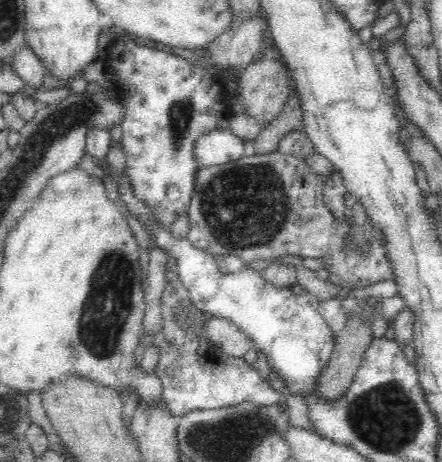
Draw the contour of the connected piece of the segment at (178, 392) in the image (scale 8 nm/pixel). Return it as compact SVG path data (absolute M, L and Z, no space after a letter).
M182 278L166 280L156 304L159 316L148 336L150 347L159 354L153 370L162 384L167 408L176 418L195 410L217 410L239 404L269 408L278 402L283 393L273 389L243 358L228 354L207 333L209 322L216 316L193 301Z

